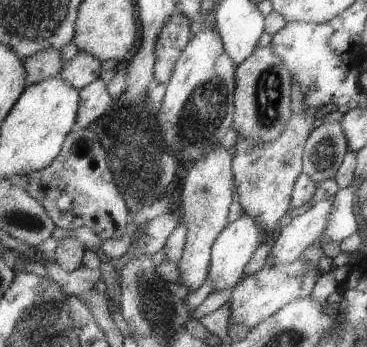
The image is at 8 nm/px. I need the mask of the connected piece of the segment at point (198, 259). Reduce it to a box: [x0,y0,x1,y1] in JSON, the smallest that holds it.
[177,146,237,292]

